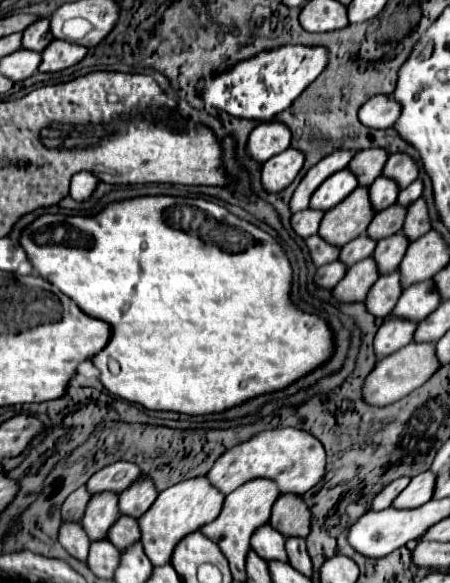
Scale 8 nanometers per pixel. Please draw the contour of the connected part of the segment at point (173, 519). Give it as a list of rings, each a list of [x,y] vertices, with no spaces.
[[[206,477],[188,479],[188,481],[176,483],[174,487],[168,487],[166,491],[162,491],[158,495],[158,499],[154,501],[154,505],[150,507],[150,511],[146,515],[142,515],[142,519],[138,521],[140,531],[142,531],[144,553],[148,555],[152,565],[162,567],[162,565],[170,563],[174,547],[186,535],[198,531],[206,523],[212,523],[220,515],[222,503],[224,503],[224,495],[214,485],[210,485],[210,481]]]

